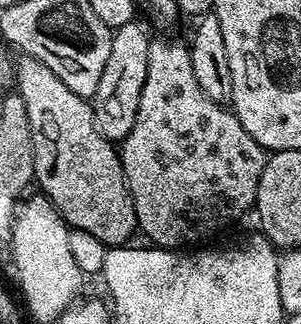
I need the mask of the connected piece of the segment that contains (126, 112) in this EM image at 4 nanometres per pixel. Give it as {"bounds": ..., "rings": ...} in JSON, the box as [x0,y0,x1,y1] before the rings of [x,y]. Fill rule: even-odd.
{"bounds":[92,21,152,141],"rings":[[[135,21],[113,28],[112,49],[108,52],[100,85],[96,85],[96,93],[92,96],[96,129],[111,141],[121,141],[128,137],[128,133],[132,133],[136,109],[140,105],[140,93],[144,93],[144,77],[148,77],[148,49],[152,35],[140,23]]]}

